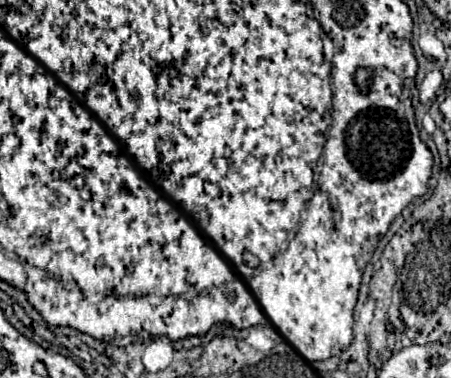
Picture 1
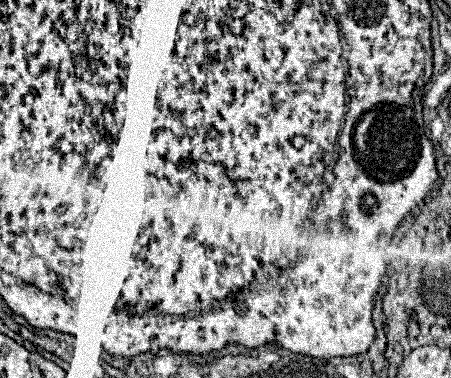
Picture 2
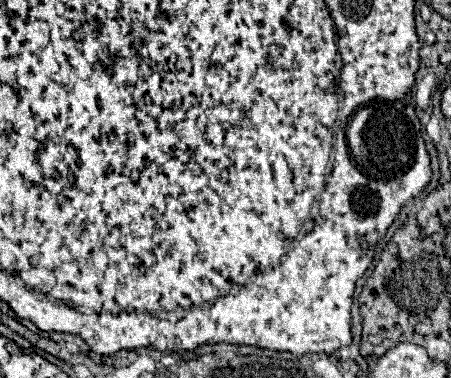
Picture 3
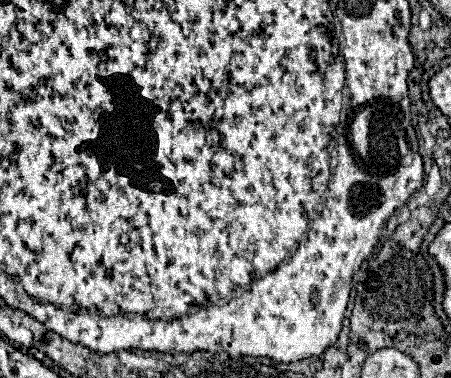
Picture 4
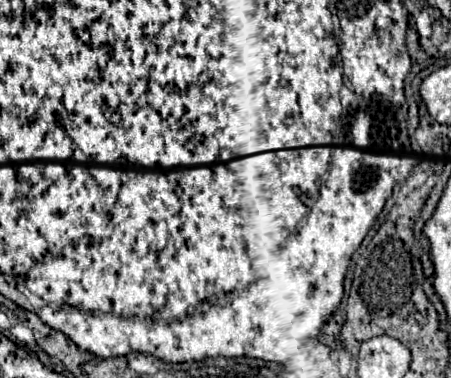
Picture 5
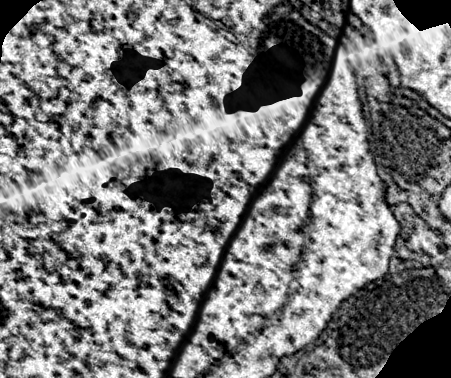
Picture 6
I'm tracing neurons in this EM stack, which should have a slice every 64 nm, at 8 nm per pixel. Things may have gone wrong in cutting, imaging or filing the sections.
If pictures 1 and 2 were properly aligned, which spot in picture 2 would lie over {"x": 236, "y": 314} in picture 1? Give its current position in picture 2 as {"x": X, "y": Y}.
{"x": 248, "y": 327}

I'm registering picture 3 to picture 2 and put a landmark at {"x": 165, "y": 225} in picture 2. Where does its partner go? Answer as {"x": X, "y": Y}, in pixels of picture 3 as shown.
{"x": 140, "y": 221}

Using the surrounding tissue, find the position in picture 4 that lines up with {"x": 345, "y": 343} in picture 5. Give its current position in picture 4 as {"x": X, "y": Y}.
{"x": 346, "y": 357}

